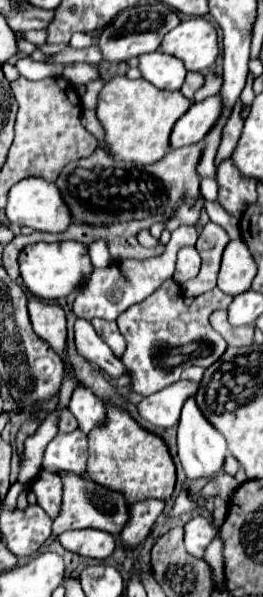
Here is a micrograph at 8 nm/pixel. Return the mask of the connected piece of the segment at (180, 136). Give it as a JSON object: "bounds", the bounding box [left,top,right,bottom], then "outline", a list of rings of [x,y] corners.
{"bounds":[172,95,224,149],"outline":[[[212,95],[200,103],[192,103],[188,113],[180,117],[180,121],[172,129],[172,147],[176,149],[202,141],[212,129],[212,125],[216,125],[216,121],[220,119],[220,109],[224,109],[222,105],[224,103],[220,101],[220,95]]]}

